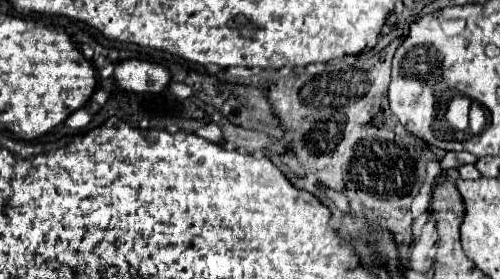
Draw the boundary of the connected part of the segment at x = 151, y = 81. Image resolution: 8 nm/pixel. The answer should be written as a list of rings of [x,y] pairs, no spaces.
[[[140,59],[118,63],[114,77],[122,89],[130,89],[134,93],[160,93],[172,79],[170,71],[164,65]]]

